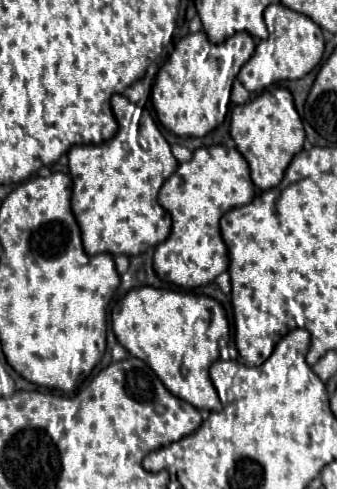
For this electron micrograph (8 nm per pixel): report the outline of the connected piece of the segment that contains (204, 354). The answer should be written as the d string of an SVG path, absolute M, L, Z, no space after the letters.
M135 287L113 307L111 327L117 341L143 359L175 397L197 409L221 409L209 379L209 365L219 359L219 349L229 341L229 323L219 301L191 291Z

